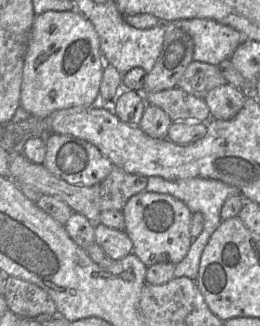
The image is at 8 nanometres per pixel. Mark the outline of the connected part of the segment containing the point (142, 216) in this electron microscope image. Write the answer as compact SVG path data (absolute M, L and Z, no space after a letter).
M143 191L132 196L122 210L125 232L133 243L133 253L147 266L169 261L178 264L187 255L193 239L190 234L192 213L179 199Z

